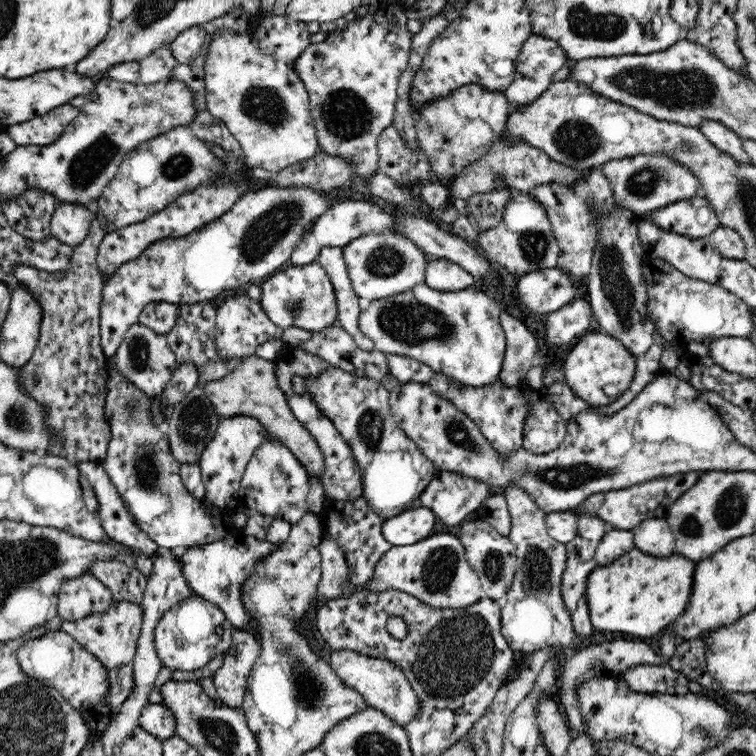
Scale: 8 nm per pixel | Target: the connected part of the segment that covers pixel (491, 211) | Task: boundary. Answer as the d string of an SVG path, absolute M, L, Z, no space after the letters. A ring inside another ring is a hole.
M500 188L472 195L470 200L466 200L480 231L501 227L504 208L514 194L508 188Z

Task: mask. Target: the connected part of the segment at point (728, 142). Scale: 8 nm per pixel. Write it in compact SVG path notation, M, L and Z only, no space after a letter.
M707 120L702 121L699 129L714 147L730 155L736 163L753 165L751 164L751 158L744 150L743 138L740 138L734 131L728 129L726 125L720 123L720 121Z

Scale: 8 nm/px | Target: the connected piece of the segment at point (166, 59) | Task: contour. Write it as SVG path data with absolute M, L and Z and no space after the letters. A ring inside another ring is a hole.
M168 45L161 46L139 62L139 83L147 85L165 81L171 76L172 68L176 65L178 61L172 57Z

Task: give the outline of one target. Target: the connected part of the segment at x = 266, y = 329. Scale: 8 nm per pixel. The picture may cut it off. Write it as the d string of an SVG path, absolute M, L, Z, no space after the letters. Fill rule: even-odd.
M248 294L235 295L223 302L216 308L216 344L219 360L238 358L240 362L254 355L254 351L260 344L264 344L271 338L282 339L283 331L277 328L269 319L268 315L260 309L259 304L252 300Z

